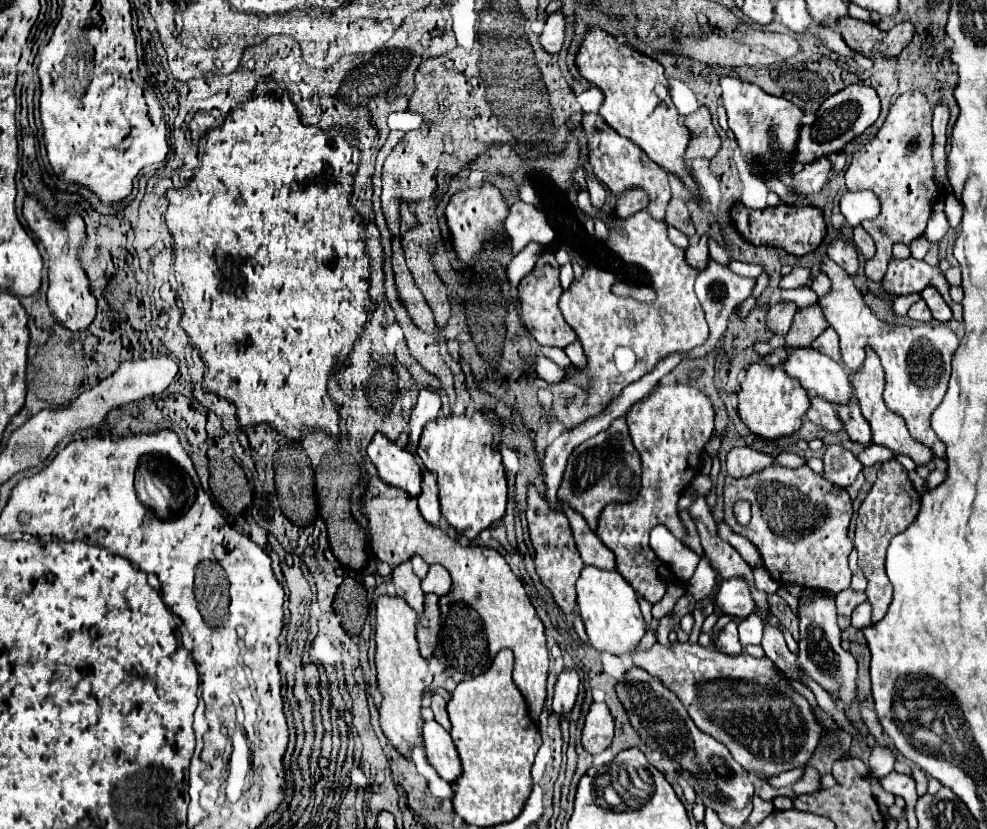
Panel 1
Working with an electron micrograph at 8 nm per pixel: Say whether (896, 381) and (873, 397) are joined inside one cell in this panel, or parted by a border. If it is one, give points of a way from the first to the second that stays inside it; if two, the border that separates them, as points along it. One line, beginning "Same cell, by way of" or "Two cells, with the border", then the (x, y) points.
Two cells, with the border (867, 349), (875, 351), (883, 365), (886, 378), (884, 401), (887, 408), (900, 414), (905, 419), (911, 436), (917, 442), (923, 444)

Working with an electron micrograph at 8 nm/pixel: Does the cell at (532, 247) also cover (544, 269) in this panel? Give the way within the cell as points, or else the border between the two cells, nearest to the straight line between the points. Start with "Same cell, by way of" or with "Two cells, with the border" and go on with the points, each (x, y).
Two cells, with the border (516, 292), (522, 277), (533, 270), (537, 260), (544, 254), (546, 249)

